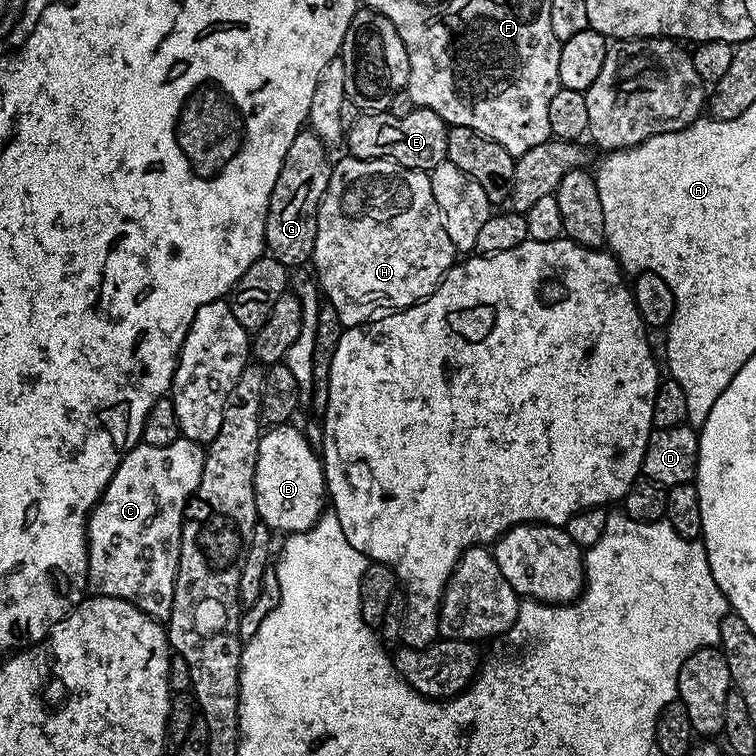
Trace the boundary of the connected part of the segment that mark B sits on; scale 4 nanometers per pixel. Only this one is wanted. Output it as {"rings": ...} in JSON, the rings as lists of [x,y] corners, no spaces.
{"rings":[[[291,423],[278,424],[269,427],[261,435],[254,470],[254,494],[259,523],[276,534],[305,532],[316,525],[320,513],[326,508],[321,457],[311,449],[303,431],[299,427],[292,427]]]}

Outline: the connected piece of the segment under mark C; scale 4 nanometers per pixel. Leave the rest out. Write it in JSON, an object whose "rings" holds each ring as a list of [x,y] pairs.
{"rings":[[[181,438],[170,442],[170,446],[150,446],[141,442],[124,455],[100,501],[88,515],[89,593],[125,600],[155,620],[167,621],[174,606],[174,582],[180,561],[184,508],[195,496],[202,478],[205,451],[205,445]]]}

